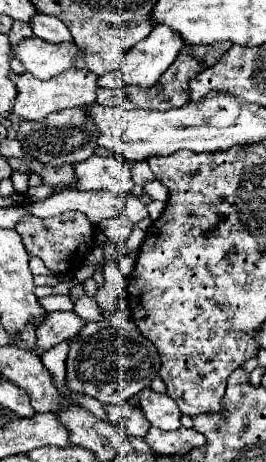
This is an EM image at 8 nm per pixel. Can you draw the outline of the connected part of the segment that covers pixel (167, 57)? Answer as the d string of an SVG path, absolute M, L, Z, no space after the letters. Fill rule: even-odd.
M166 25L154 27L152 33L134 45L122 59L122 79L126 85L150 89L160 75L174 63L184 41Z

